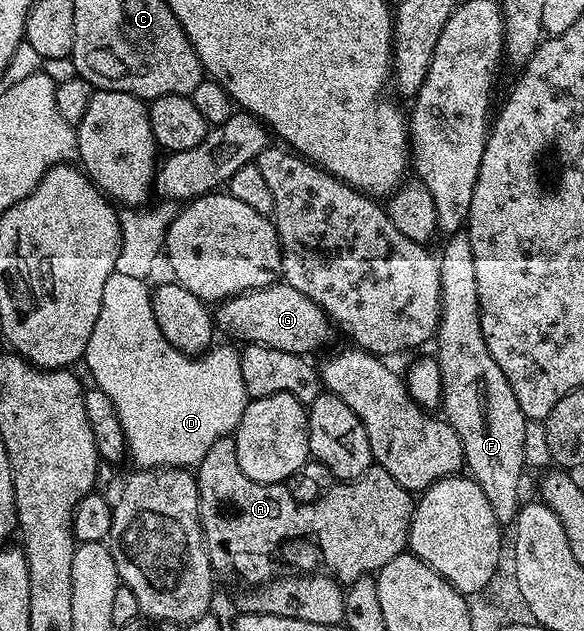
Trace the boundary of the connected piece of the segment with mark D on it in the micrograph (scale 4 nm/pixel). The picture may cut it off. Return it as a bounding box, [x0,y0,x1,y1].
[82,273,250,470]

